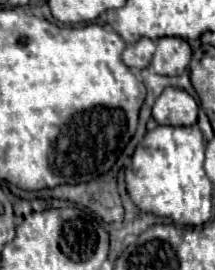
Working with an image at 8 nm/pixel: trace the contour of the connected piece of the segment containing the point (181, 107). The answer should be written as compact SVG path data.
M170 86L156 98L152 116L158 124L192 126L198 118L198 104L186 90Z

